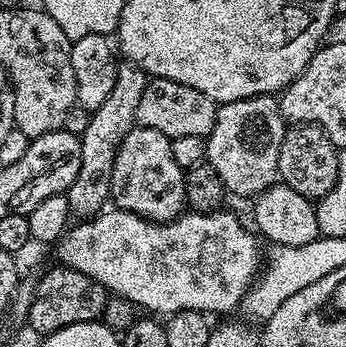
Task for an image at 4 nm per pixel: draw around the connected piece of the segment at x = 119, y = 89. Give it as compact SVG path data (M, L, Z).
M127 60L121 61L116 68L116 79L110 96L106 96L102 108L91 111L90 124L86 124L86 132L80 135L82 168L78 168L78 176L74 176L74 184L70 184L66 192L70 208L77 219L94 218L109 205L115 157L118 156L123 138L137 125L138 104L142 104L142 96L149 81L149 75L142 68Z

